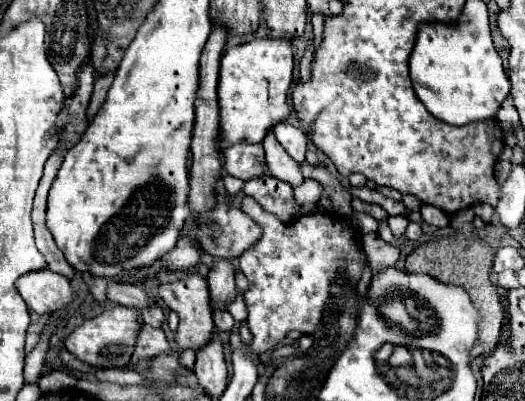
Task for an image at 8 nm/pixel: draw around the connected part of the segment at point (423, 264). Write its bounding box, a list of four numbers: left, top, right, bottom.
[406,208,504,358]

